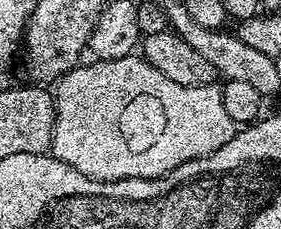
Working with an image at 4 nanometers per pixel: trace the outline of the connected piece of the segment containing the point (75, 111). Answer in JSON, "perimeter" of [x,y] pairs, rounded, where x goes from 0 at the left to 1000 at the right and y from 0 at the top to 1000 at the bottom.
{"perimeter":[[[463,245],[395,262],[391,271],[335,266],[331,288],[278,279],[231,323],[221,323],[196,362],[196,441],[203,450],[203,520],[189,563],[189,629],[181,642],[185,686],[206,690],[224,716],[238,716],[260,742],[274,742],[295,769],[335,777],[345,795],[406,795],[427,777],[573,777],[598,742],[619,742],[637,716],[651,716],[683,690],[719,690],[726,672],[765,664],[794,646],[826,611],[836,581],[836,541],[822,507],[794,476],[783,389],[769,371],[751,376],[655,376],[623,367],[623,349],[594,349],[580,314],[566,314],[512,249]]]}

